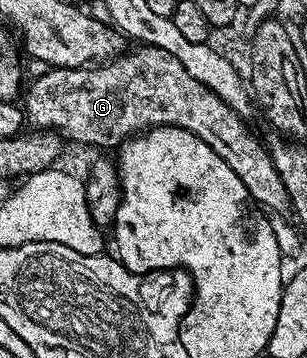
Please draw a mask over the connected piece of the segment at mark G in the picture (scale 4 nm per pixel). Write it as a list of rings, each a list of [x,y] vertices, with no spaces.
[[[141,44],[104,64],[78,70],[49,68],[44,72],[30,86],[28,83],[23,94],[23,109],[30,127],[52,130],[62,139],[98,148],[120,147],[122,142],[157,126],[183,128],[199,136],[215,156],[224,160],[262,210],[270,215],[290,213],[289,193],[266,145],[245,127],[242,115],[187,73],[171,52]]]

